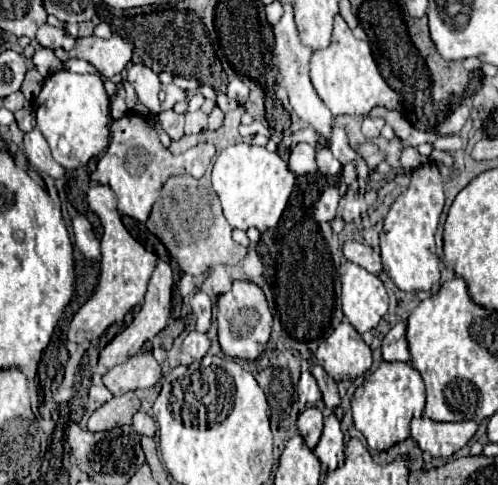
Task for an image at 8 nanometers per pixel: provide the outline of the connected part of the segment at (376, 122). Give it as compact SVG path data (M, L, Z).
M365 117L363 119L363 135L367 139L375 139L375 137L379 137L383 125L385 125L383 119L369 119L369 117Z

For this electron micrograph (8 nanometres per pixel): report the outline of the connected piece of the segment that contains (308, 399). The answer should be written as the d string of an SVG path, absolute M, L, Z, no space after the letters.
M305 369L301 373L301 379L299 379L297 384L297 393L299 403L307 405L307 403L317 403L321 399L321 391L317 387L317 381L315 377L311 375L309 369Z

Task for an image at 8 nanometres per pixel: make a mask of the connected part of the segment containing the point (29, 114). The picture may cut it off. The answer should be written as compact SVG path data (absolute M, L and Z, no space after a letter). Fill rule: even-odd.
M25 107L25 109L17 111L15 113L15 121L17 121L17 125L19 125L19 129L23 133L31 131L35 127L35 113L33 113L33 109L31 107Z

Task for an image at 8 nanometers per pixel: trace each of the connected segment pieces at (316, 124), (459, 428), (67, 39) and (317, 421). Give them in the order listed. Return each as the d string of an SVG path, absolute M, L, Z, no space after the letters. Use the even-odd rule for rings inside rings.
M283 5L285 13L281 17L281 21L273 27L275 33L275 55L281 61L281 79L283 79L283 87L289 93L289 103L293 107L293 111L305 121L309 123L317 133L321 133L321 137L325 137L325 143L329 143L331 139L331 115L329 109L325 107L325 103L319 99L317 91L313 89L313 83L309 79L309 57L311 57L311 49L307 45L301 43L299 39L299 31L295 27L293 21L293 7L291 5Z
M429 417L411 421L411 437L417 441L421 451L429 453L431 457L451 457L455 451L467 445L475 431L475 421L439 423Z
M45 23L37 31L37 43L47 49L57 49L57 47L71 49L75 43L75 37L71 37L63 27L51 27Z
M307 407L299 419L297 419L297 427L301 437L305 439L305 443L309 445L309 449L313 449L321 437L321 429L323 429L323 415L317 407Z

